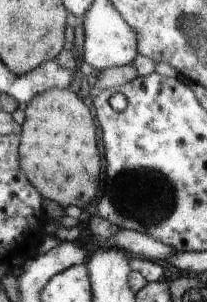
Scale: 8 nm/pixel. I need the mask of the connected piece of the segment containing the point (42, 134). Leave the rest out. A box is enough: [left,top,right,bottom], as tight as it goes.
[19,88,102,209]

